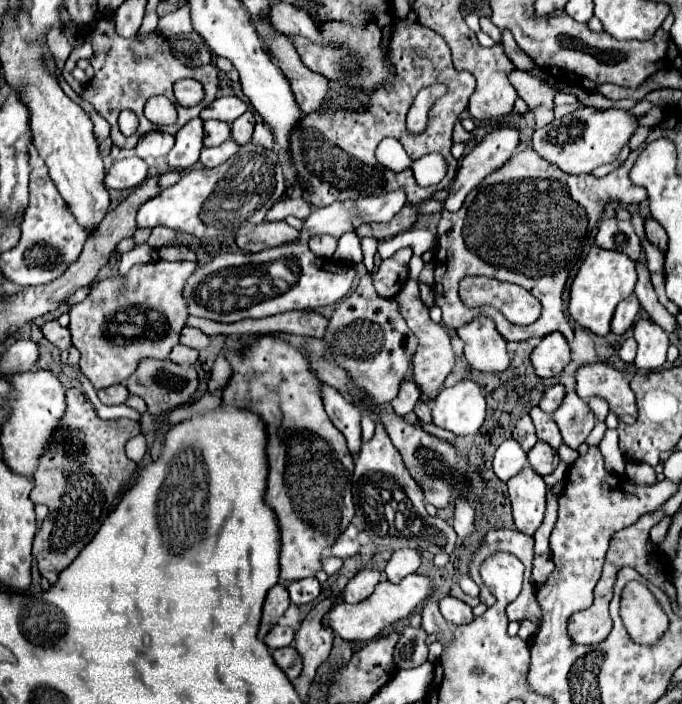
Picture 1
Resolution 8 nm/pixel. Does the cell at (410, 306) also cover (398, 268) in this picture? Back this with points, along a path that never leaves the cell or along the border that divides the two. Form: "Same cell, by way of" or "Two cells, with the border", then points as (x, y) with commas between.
Two cells, with the border (395, 298), (401, 292), (401, 289), (403, 289), (404, 284), (407, 284), (408, 279)

